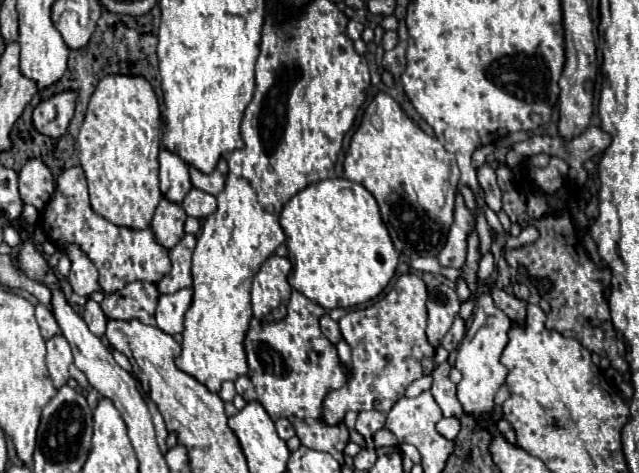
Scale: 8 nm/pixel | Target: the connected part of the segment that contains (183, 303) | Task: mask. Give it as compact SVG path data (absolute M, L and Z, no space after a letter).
M193 287L179 289L177 293L171 295L161 295L159 305L157 305L157 327L169 335L181 333L183 331L183 317L193 301Z

